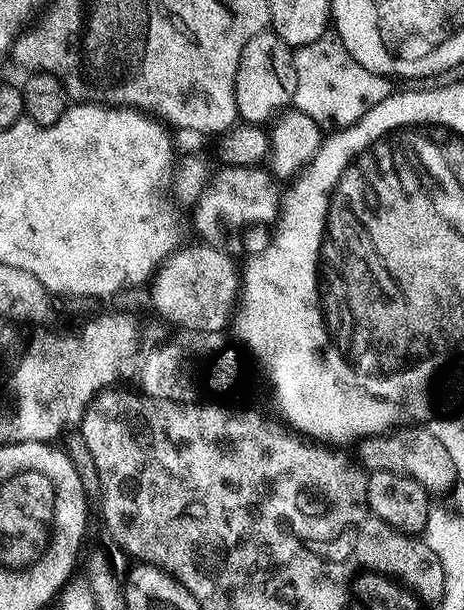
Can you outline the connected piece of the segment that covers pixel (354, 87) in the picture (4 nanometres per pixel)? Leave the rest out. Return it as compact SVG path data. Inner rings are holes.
M323 36L320 40L312 40L312 44L304 44L294 50L294 67L296 68L296 92L292 103L293 109L304 112L323 131L343 130L345 126L355 126L364 115L376 108L380 100L384 100L392 92L391 79L384 74L368 72L364 64L360 64L344 48L342 41L336 36Z

